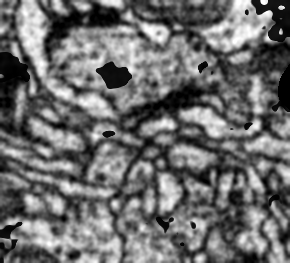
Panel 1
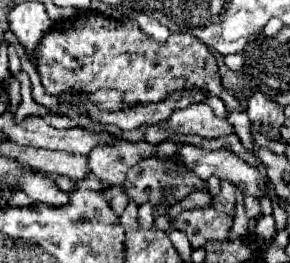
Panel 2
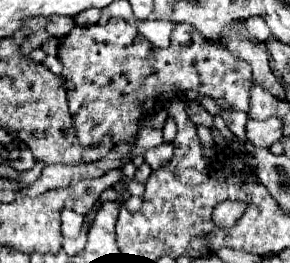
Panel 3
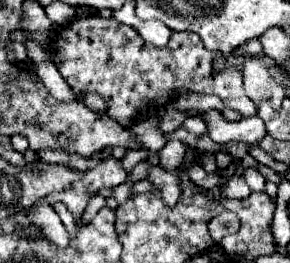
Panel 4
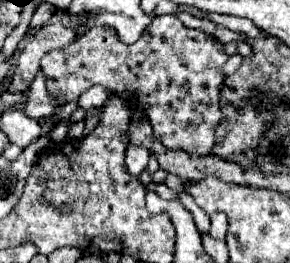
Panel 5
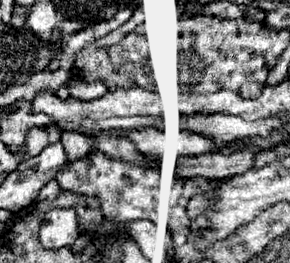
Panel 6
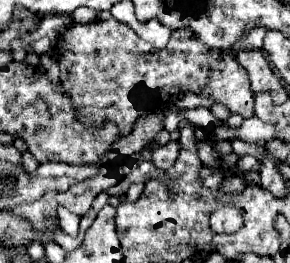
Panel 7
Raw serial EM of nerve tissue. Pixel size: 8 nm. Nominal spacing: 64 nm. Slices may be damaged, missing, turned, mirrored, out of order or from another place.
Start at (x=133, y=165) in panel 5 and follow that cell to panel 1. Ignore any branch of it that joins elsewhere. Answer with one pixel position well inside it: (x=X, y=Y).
(x=192, y=157)

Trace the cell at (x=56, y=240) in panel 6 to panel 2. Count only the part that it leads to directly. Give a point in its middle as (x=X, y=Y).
(x=200, y=224)

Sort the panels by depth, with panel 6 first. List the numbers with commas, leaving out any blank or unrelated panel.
6, 2, 1, 4, 7, 3, 5

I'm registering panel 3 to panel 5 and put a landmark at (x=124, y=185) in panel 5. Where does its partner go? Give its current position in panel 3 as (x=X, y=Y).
(x=165, y=185)

